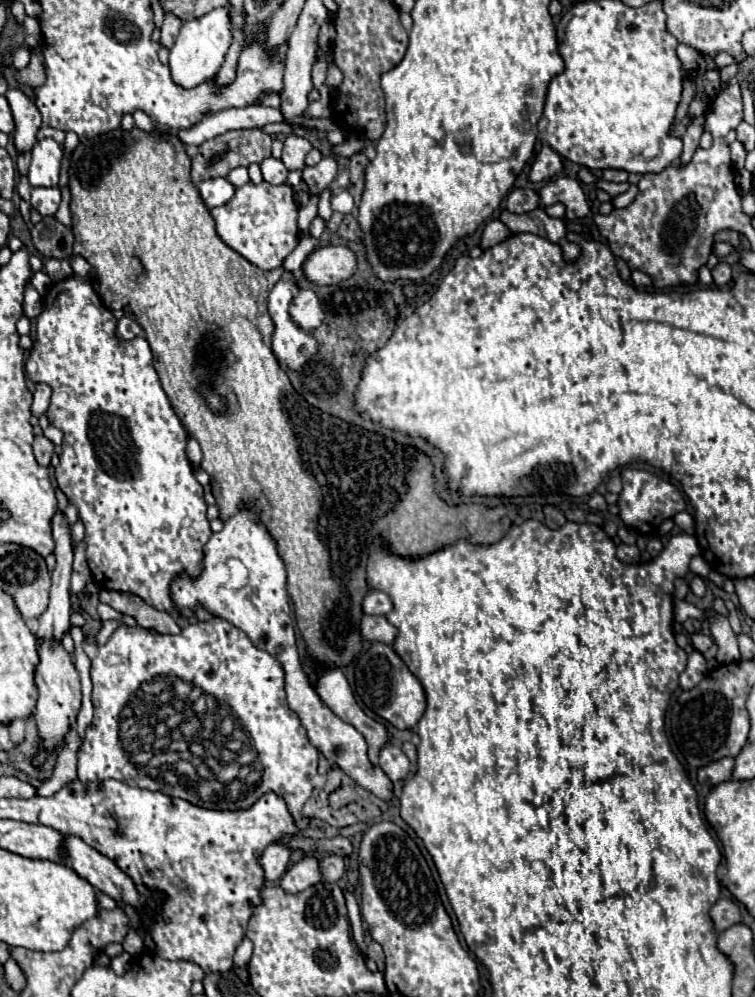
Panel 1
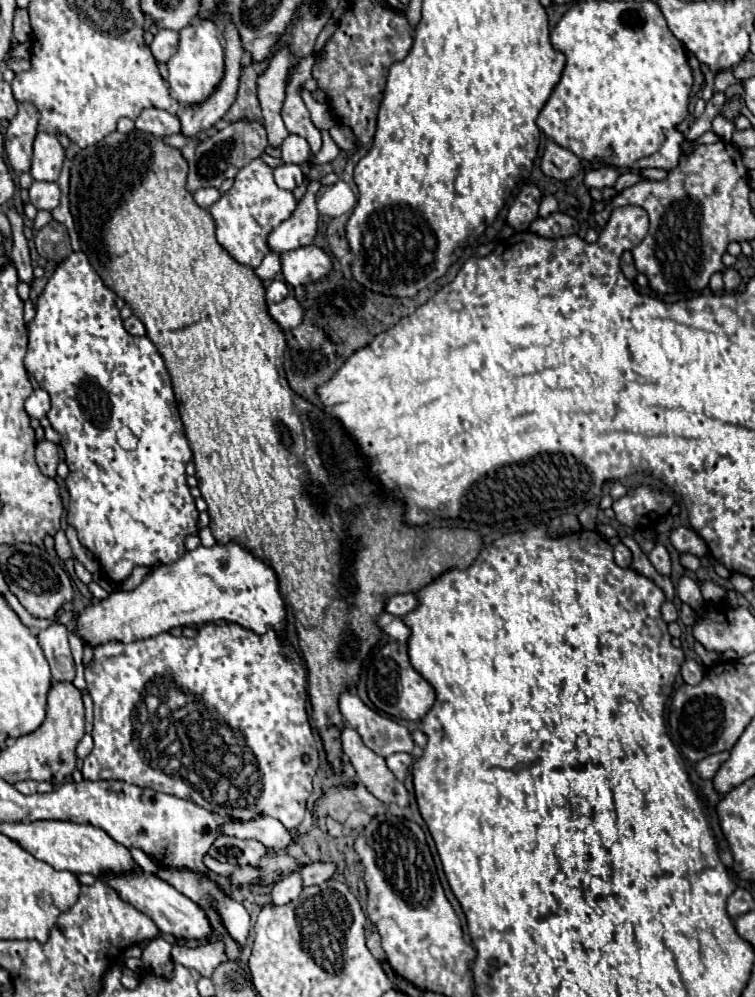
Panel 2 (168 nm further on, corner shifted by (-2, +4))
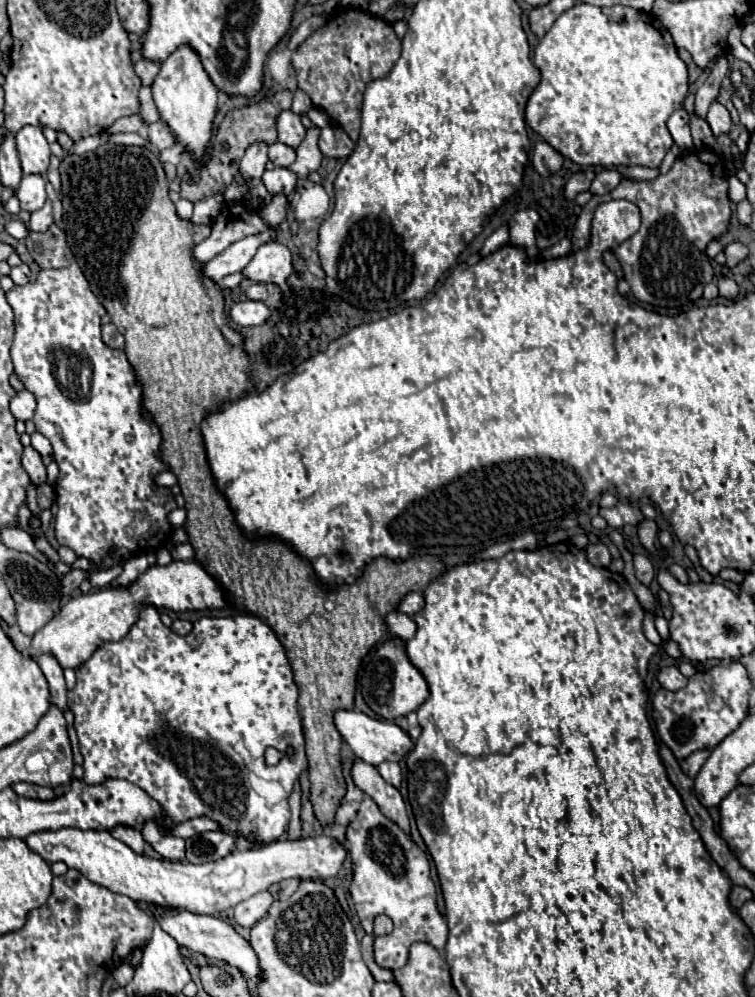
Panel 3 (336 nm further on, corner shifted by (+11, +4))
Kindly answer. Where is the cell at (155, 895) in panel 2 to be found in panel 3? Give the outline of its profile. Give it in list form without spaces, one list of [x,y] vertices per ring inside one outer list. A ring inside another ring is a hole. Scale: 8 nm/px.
[[[151,907],[155,917],[159,919],[163,931],[167,931],[181,947],[187,947],[191,951],[197,951],[197,953],[203,953],[205,957],[209,959],[219,959],[219,961],[225,961],[233,967],[237,967],[245,977],[249,979],[263,979],[263,971],[259,967],[259,959],[251,947],[251,943],[247,939],[243,939],[229,923],[225,923],[223,919],[219,917],[211,917],[211,915],[195,915],[195,913],[189,913],[185,909],[161,909],[161,907]]]

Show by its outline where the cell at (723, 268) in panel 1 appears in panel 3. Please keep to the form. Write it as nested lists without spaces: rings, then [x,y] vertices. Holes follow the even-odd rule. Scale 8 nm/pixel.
[[[723,277],[723,279],[719,279],[717,287],[719,287],[719,295],[725,297],[725,299],[735,299],[739,295],[739,287],[737,287],[737,283],[733,279]]]

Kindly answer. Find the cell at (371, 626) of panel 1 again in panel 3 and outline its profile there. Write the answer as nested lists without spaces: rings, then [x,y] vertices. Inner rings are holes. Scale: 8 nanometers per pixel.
[[[391,611],[391,613],[387,615],[385,623],[387,623],[389,631],[391,631],[393,635],[401,637],[403,641],[409,641],[409,639],[415,635],[415,631],[417,631],[417,625],[415,625],[413,617],[411,617],[411,615],[405,615],[405,613],[401,613],[401,611]]]

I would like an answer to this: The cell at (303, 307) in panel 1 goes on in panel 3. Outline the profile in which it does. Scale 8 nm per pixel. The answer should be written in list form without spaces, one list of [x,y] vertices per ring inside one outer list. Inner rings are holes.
[[[245,299],[245,301],[239,301],[231,307],[229,311],[231,315],[231,321],[239,327],[251,327],[251,325],[261,325],[269,319],[269,309],[265,303],[261,301],[251,301],[251,299]]]

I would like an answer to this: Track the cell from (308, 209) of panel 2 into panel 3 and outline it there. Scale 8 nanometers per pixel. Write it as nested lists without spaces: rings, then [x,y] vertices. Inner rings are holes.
[[[269,227],[267,231],[259,233],[259,235],[251,235],[247,239],[241,239],[239,243],[233,243],[231,247],[227,247],[227,251],[223,251],[221,255],[217,255],[215,259],[201,263],[201,275],[213,281],[219,281],[225,275],[231,273],[239,273],[243,271],[243,267],[253,259],[257,247],[261,243],[267,243],[273,239],[273,227]]]

